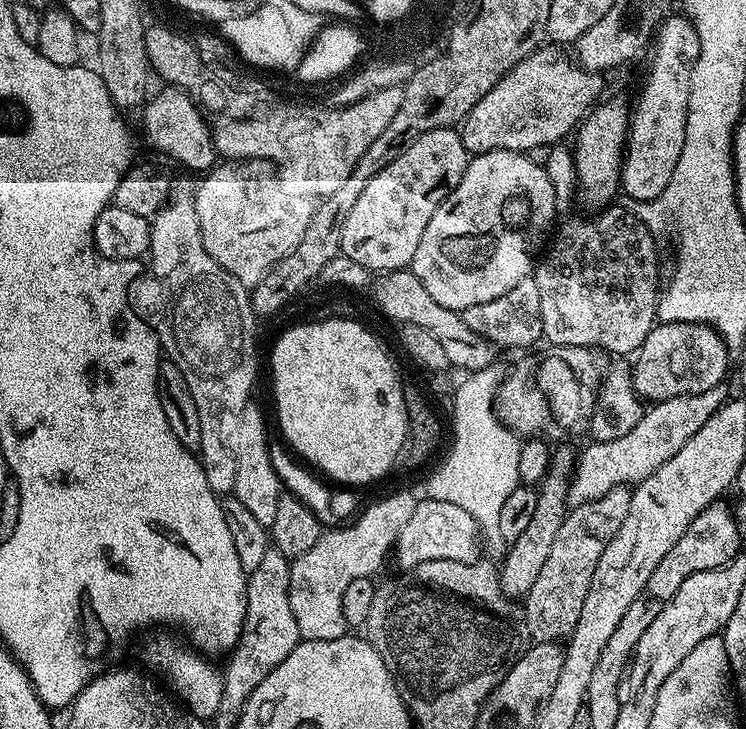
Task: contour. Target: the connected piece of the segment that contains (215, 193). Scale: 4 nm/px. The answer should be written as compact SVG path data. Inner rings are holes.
M271 160L220 162L203 178L205 180L194 188L198 230L202 230L202 246L206 246L206 254L210 254L210 258L214 258L218 266L234 274L238 282L251 290L264 281L265 274L279 260L295 250L298 242L302 242L302 234L306 234L306 226L310 226L313 201L290 194L286 186L282 186L276 165Z

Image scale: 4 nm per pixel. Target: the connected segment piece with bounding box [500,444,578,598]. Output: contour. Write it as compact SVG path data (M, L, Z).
M568 444L552 452L552 460L548 464L548 474L540 481L536 488L538 494L538 507L534 510L527 529L514 543L507 545L502 557L500 568L500 581L502 590L509 598L523 598L528 595L530 586L538 578L546 558L550 558L550 550L554 546L554 538L558 538L558 530L562 530L562 522L570 511L568 499L568 486L576 467L578 456Z

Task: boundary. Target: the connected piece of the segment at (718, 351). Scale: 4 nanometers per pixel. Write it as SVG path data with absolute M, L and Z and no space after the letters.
M660 322L646 334L646 342L642 342L639 352L635 353L632 381L645 402L702 394L725 383L728 356L730 350L724 345L723 338L709 324Z

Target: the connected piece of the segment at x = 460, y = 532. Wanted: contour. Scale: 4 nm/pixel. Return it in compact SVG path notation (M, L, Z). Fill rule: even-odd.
M431 498L417 499L414 506L414 514L410 514L410 518L406 522L406 526L402 526L402 530L396 539L394 549L394 560L401 565L401 569L407 570L416 568L422 562L427 560L454 560L456 562L472 562L477 559L476 540L478 544L478 525L475 518L470 514L466 514L466 510L462 510L458 506L454 506L451 502L442 502L441 500L433 500Z

